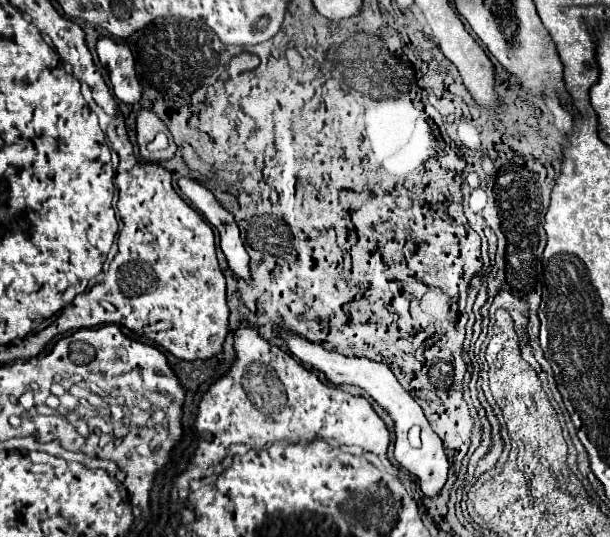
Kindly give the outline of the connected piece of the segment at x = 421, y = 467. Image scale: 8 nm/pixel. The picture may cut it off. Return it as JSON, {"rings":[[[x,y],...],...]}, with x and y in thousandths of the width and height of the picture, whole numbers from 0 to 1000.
{"rings":[[[449,609],[449,613],[482,665],[489,665],[492,672],[528,691],[544,717],[584,717],[584,721],[597,724],[646,780],[646,855],[652,858],[652,866],[662,877],[679,885],[679,892],[685,896],[685,903],[698,926],[718,922],[734,888],[734,855],[731,855],[728,829],[718,818],[718,810],[708,803],[689,754],[652,713],[643,687],[633,676],[620,676],[620,672],[610,672],[600,665],[567,665],[557,657],[534,654],[531,646],[508,639],[508,635],[495,631],[492,624],[482,624],[479,616],[469,616],[462,609]]]}

